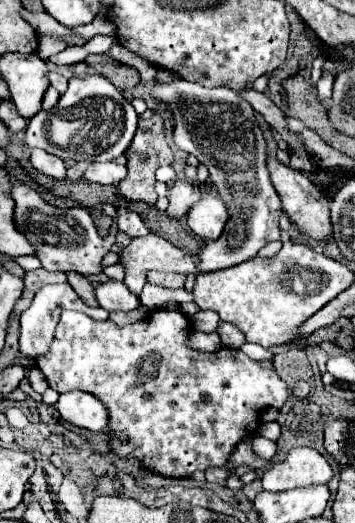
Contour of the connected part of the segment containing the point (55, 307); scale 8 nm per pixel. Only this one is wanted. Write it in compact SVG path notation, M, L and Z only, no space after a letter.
M63 282L63 284L47 284L43 286L35 298L33 298L33 304L21 314L21 354L23 356L29 356L35 360L35 356L41 356L41 354L47 354L49 350L49 344L53 340L53 332L55 332L55 326L59 322L59 316L63 310L79 310L87 316L91 316L93 320L107 320L109 318L109 312L103 310L103 308L93 308L93 306L87 306L79 296L77 292L71 288L69 282Z

